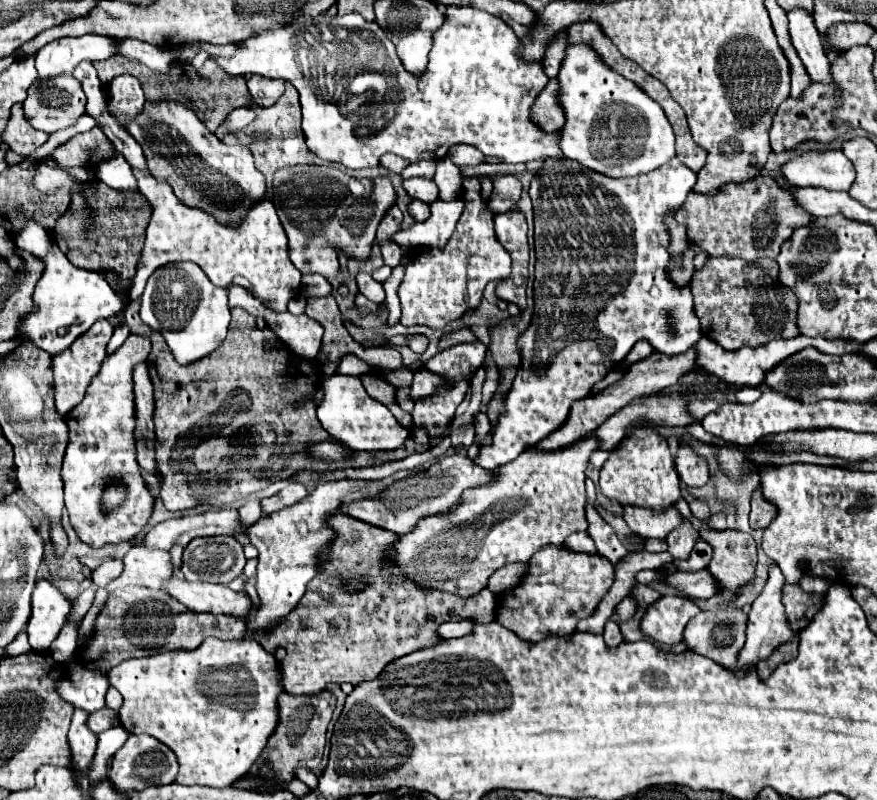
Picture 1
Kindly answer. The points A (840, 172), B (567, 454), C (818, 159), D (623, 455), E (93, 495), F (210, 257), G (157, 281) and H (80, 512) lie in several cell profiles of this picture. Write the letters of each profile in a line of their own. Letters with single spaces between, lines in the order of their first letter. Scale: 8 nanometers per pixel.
A C
B
D
E H
F
G

